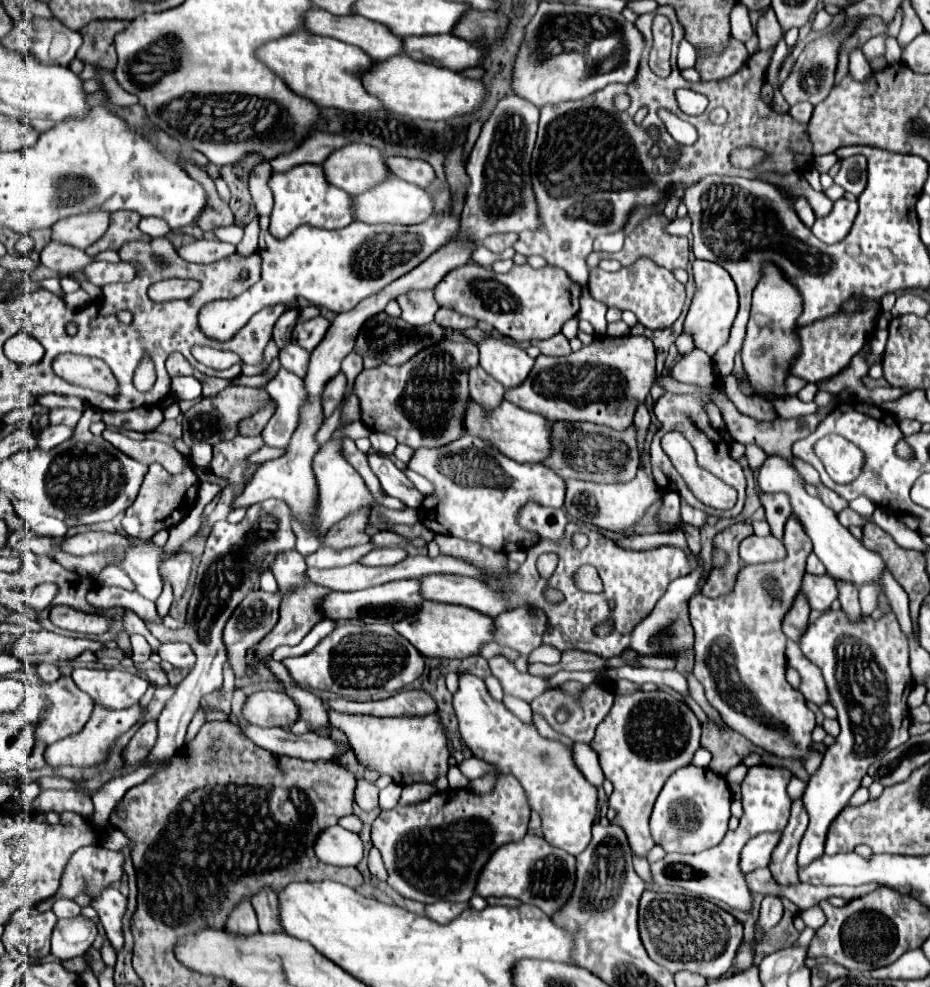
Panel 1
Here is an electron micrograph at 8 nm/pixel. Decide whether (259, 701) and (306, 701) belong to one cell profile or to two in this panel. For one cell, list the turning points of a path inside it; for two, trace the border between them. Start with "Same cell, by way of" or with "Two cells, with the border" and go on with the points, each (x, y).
Two cells, with the border (285, 692), (295, 702), (296, 708), (299, 708), (299, 717), (289, 728)

